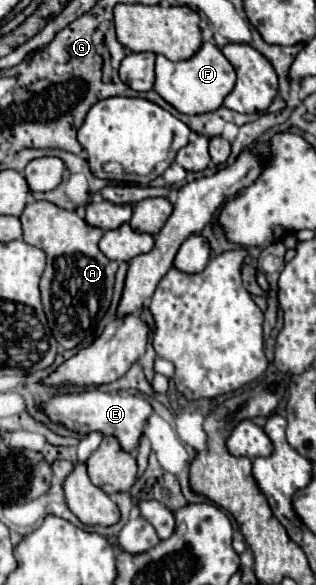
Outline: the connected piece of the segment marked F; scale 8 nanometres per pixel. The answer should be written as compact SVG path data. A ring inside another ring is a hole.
M203 42L203 46L189 60L171 62L165 56L157 56L155 92L183 114L203 114L217 110L223 104L223 98L233 90L233 86L235 68L211 42Z

